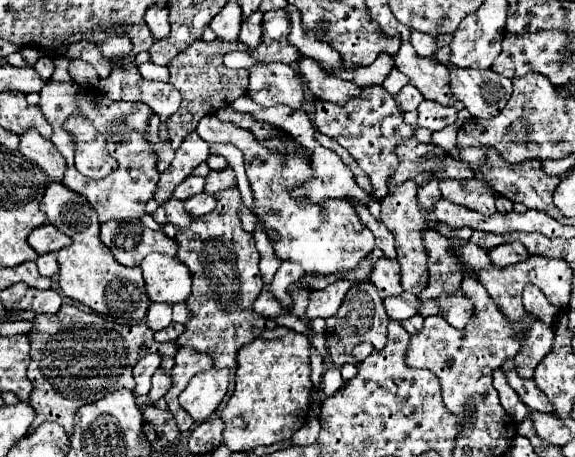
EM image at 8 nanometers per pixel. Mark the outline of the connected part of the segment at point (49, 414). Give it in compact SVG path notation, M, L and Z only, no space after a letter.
M63 304L57 314L39 314L33 318L33 328L29 332L31 342L31 364L27 368L27 376L33 382L33 392L29 398L29 404L35 408L37 418L33 426L39 426L45 420L61 424L67 432L73 430L73 416L83 404L91 404L99 398L103 398L103 390L115 390L115 388L133 388L131 380L131 368L137 364L141 354L153 352L161 356L175 356L177 346L173 342L159 344L153 340L153 330L145 324L115 324L107 322L105 316L83 312L75 308L73 304Z

